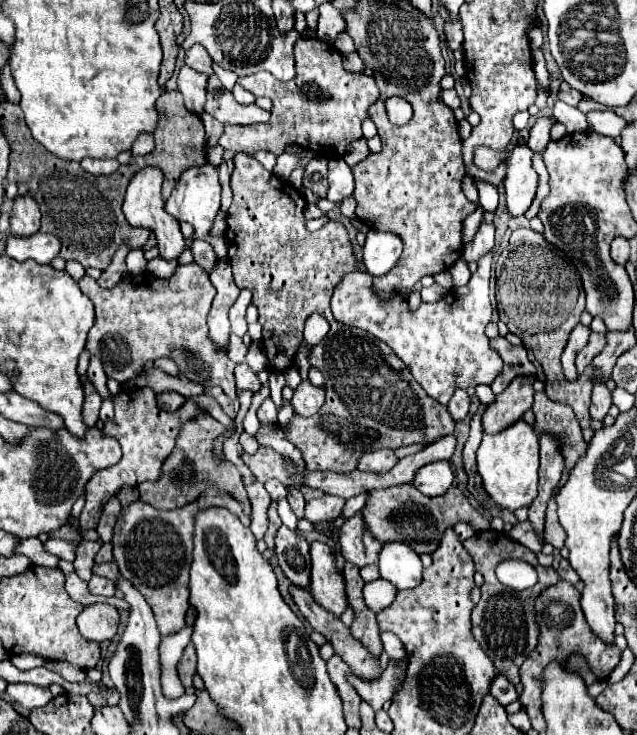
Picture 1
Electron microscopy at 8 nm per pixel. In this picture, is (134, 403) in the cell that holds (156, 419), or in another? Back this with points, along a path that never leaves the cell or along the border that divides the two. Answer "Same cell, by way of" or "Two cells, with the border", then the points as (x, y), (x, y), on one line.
Same cell, by way of (145, 411)

